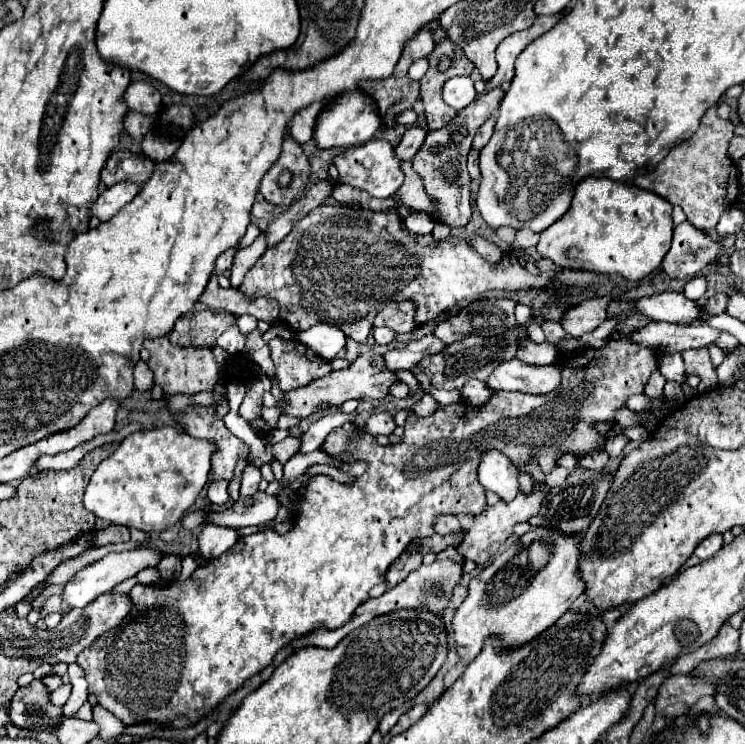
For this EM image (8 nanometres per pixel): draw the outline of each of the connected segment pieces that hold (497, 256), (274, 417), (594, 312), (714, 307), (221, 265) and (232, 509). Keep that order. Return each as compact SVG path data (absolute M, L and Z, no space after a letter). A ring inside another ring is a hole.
M473 238L473 240L469 240L469 244L487 260L487 262L499 262L501 260L501 256L503 256L503 252L495 246L495 244L491 244L491 242L487 242L485 238Z
M277 406L274 407L263 407L262 408L262 417L266 421L266 424L270 426L270 430L276 429L277 421L281 416L281 412Z
M595 298L569 308L561 320L561 326L569 336L579 338L585 332L593 332L605 320L607 320L607 300Z
M721 292L721 294L711 296L711 298L707 300L707 304L703 306L703 314L701 314L701 318L699 318L699 320L707 320L707 318L711 318L711 316L717 316L717 314L725 312L727 302L729 302L729 296L727 296L727 294L723 294L723 292Z
M231 248L227 251L225 251L223 254L221 254L215 264L216 271L218 270L224 270L224 269L231 269L233 266L233 256L235 256L235 252L237 252L238 249Z
M257 492L255 496L249 498L241 496L237 502L233 502L229 508L221 512L207 512L205 522L235 528L235 530L251 524L267 526L277 516L277 510L279 510L277 496Z

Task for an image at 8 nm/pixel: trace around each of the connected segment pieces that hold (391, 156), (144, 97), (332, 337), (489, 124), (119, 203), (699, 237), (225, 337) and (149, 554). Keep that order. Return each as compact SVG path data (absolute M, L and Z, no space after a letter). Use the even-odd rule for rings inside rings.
M369 140L367 144L357 146L357 148L349 148L335 158L335 166L339 170L341 182L349 184L353 188L365 190L375 198L389 198L403 184L403 172L399 168L399 164L401 162L397 160L393 146L385 140Z
M133 82L125 92L125 102L141 114L157 114L163 104L159 90L151 82Z
M317 324L317 328L313 326L305 332L299 332L297 338L325 360L333 360L337 352L345 348L345 334L329 324Z
M489 118L489 120L477 130L475 140L473 140L473 148L477 148L477 150L485 148L485 144L487 144L487 142L491 140L491 136L493 136L493 130L495 130L495 118Z
M119 182L119 186L111 186L107 188L99 198L97 202L93 204L91 212L93 216L97 216L101 222L109 220L111 216L115 216L125 204L129 204L137 192L141 190L141 186L135 186L133 182Z
M683 222L673 230L673 244L663 258L663 270L669 278L693 278L705 266L719 260L719 246L721 242L713 240L711 234L703 234L703 230L695 230L695 226Z
M229 326L229 328L225 330L225 334L219 336L217 344L219 344L225 352L229 352L231 356L235 356L235 354L239 354L239 352L243 350L243 346L245 346L245 334L243 334L237 326Z
M139 546L135 550L129 550L129 552L121 552L121 554L107 554L105 558L101 558L99 562L93 562L89 566L85 566L83 570L79 570L65 586L65 592L63 592L63 600L69 604L69 608L83 608L87 606L87 602L93 602L99 594L103 592L111 592L117 584L121 584L123 580L131 578L131 576L137 576L139 570L147 568L147 566L157 566L159 560L161 560L163 552L157 550L157 548L151 548L151 546Z

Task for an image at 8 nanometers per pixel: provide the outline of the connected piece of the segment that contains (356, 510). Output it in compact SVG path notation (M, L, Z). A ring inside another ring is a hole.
M631 314L623 324L617 326L613 338L599 350L593 350L593 348L587 348L579 354L573 354L573 356L567 356L567 358L561 358L559 360L559 366L561 366L561 386L555 388L553 392L549 394L543 394L543 396L535 396L535 394L521 394L521 392L493 392L491 400L481 406L479 410L467 402L457 402L457 404L451 404L451 406L443 406L439 408L433 416L427 416L427 418L421 418L417 414L409 414L407 416L407 422L405 422L405 434L403 434L403 442L401 444L391 444L391 446L379 446L375 438L363 434L359 438L353 438L353 434L357 434L357 426L355 424L345 424L337 430L333 430L325 444L323 444L323 450L327 454L347 454L347 456L353 456L355 460L365 460L369 462L369 468L363 476L357 478L355 484L347 486L347 484L339 484L327 476L315 476L307 490L305 490L305 498L301 498L301 512L295 516L295 524L293 524L293 530L289 530L287 534L279 534L275 530L263 530L263 532L255 532L251 536L243 536L243 542L245 542L245 548L241 552L227 552L227 554L221 554L213 564L209 566L201 566L197 568L191 578L183 584L179 582L171 582L167 588L149 588L149 586L143 586L143 584L137 584L133 590L131 590L131 598L135 602L135 608L129 612L129 616L125 616L125 620L115 626L113 630L109 630L107 634L99 636L89 648L85 648L79 658L77 658L77 664L85 670L85 678L89 682L89 694L95 694L97 696L97 702L111 714L115 714L123 724L157 724L157 726L165 726L165 724L171 724L177 716L185 716L191 720L191 724L199 722L203 716L207 716L213 708L217 708L229 694L233 694L245 680L249 680L251 676L263 672L275 658L275 654L287 646L289 642L293 642L295 638L301 638L301 636L307 636L309 632L313 630L319 630L319 628L327 628L327 630L335 630L339 626L343 626L351 614L355 612L355 608L365 602L369 596L367 592L375 586L375 584L381 584L385 580L385 572L389 568L389 564L407 548L407 544L413 540L413 538L425 538L425 536L431 536L435 534L433 530L433 520L441 514L481 514L483 508L487 506L485 504L485 490L483 486L479 486L479 480L477 480L477 464L479 464L479 456L481 452L485 450L501 450L503 454L507 454L513 462L517 464L525 464L527 460L535 460L539 462L541 470L543 472L549 472L555 468L555 460L565 454L565 452L573 452L573 454L579 454L579 456L591 456L593 452L597 450L603 450L605 446L605 438L591 428L591 422L597 422L597 420L613 420L613 414L617 408L623 408L625 406L625 400L633 394L643 394L643 388L651 376L653 370L657 370L657 350L653 348L643 348L639 344L633 344L627 334L631 334L633 330L649 324L651 320L641 316L641 314ZM579 430L589 430L589 436L581 436Z

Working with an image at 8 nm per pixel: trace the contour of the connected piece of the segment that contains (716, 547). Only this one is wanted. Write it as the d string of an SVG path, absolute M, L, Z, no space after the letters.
M711 534L711 536L707 536L707 538L697 546L695 554L697 554L701 560L707 560L707 558L711 558L713 554L717 554L717 552L721 550L721 546L723 546L723 536L721 536L721 534Z

